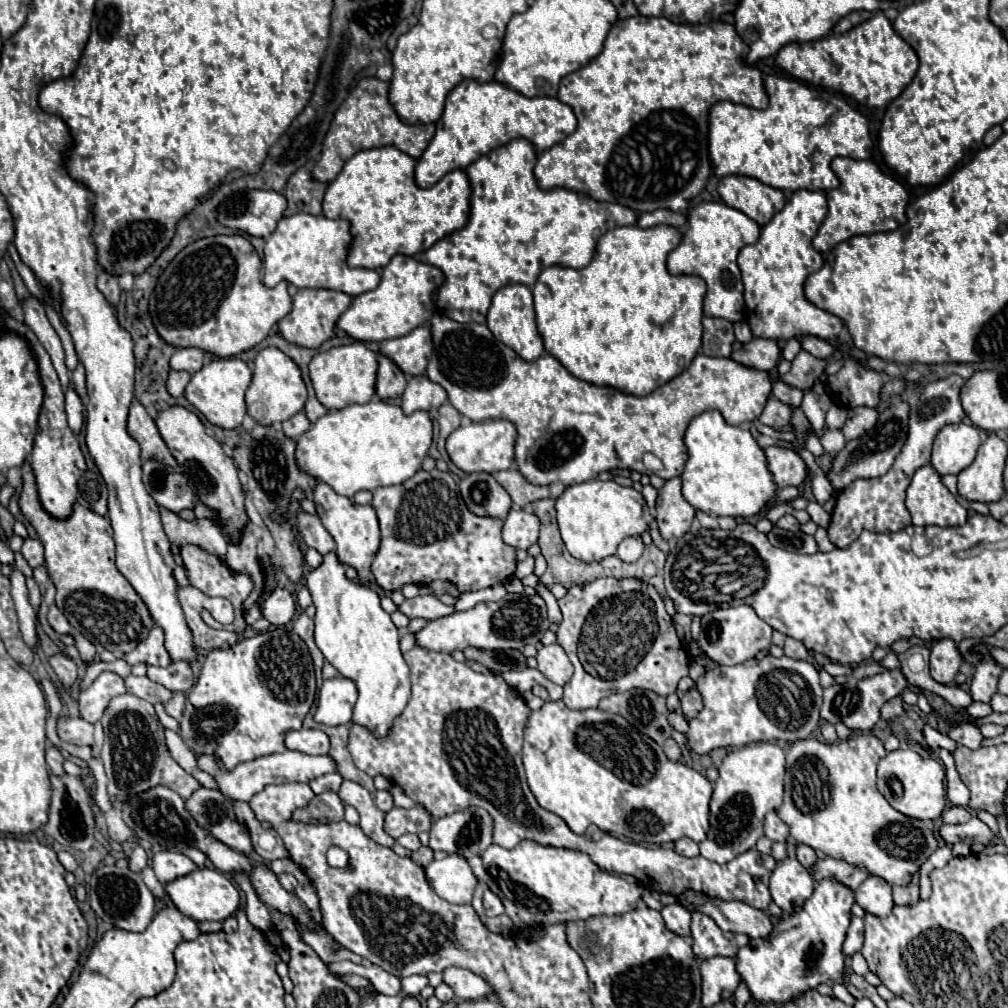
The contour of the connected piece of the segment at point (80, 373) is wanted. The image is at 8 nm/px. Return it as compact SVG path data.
M81 363L75 367L71 379L73 379L73 383L75 383L75 391L77 391L79 397L85 401L85 395L87 395L87 391L85 391L85 369L83 369Z

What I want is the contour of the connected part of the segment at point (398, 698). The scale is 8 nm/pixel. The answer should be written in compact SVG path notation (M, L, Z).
M331 551L323 555L317 569L307 573L307 587L317 607L315 643L325 659L357 683L359 699L353 709L353 721L373 727L373 733L385 737L397 715L405 709L411 695L409 667L399 649L399 633L391 617L381 609L379 595L373 587L345 577L345 565Z

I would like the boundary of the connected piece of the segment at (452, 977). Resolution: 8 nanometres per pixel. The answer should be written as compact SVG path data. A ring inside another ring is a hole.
M447 967L443 971L443 981L453 989L455 997L459 999L481 999L491 993L489 983L463 967Z

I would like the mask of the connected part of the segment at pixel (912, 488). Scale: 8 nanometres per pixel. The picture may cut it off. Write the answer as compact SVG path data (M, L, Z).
M933 465L915 471L907 487L905 503L913 517L913 525L953 527L967 519L967 509L949 493Z

